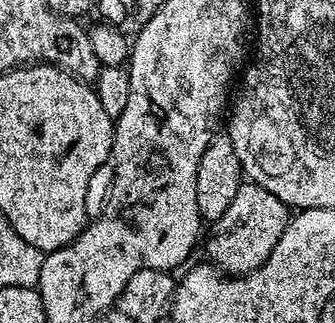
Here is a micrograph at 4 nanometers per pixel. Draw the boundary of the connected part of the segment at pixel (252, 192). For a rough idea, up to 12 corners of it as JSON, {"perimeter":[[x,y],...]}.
{"perimeter":[[242,183],[208,226],[206,258],[251,274],[279,243],[290,206]]}

